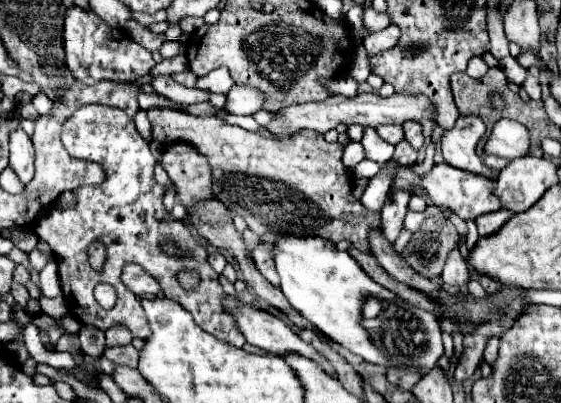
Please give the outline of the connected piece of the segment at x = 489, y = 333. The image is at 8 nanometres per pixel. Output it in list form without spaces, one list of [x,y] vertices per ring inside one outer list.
[[[480,325],[474,333],[466,335],[466,337],[464,337],[464,351],[462,351],[460,361],[458,361],[458,365],[456,365],[454,377],[456,377],[458,381],[468,379],[468,377],[474,373],[474,369],[480,365],[482,353],[484,353],[484,349],[486,349],[488,341],[490,341],[492,337],[500,337],[507,329],[506,325]]]

